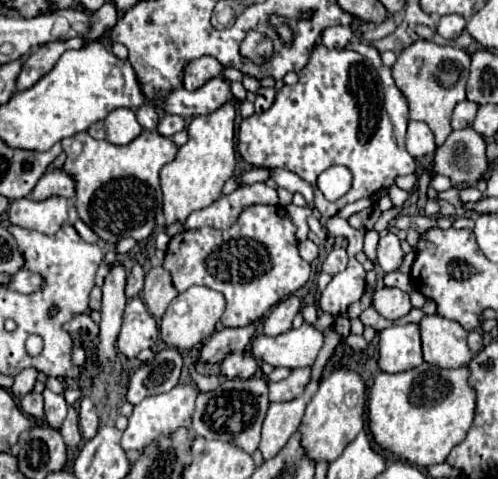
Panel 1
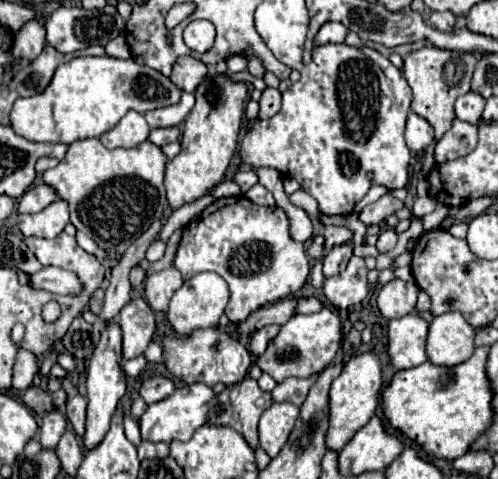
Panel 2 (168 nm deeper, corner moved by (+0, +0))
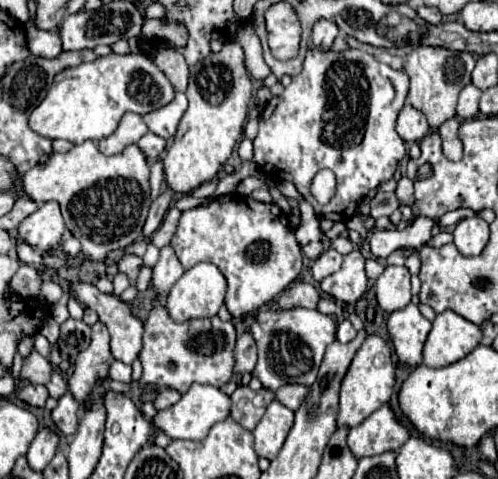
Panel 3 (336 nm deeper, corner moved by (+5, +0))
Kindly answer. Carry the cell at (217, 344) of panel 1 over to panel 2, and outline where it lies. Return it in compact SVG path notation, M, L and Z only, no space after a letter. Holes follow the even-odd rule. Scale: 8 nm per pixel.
M284 298L284 300L278 300L270 306L264 306L260 310L256 310L244 324L238 326L238 332L240 336L250 336L252 330L258 330L262 326L268 326L268 324L284 324L288 322L294 314L296 314L296 304L298 304L300 298Z

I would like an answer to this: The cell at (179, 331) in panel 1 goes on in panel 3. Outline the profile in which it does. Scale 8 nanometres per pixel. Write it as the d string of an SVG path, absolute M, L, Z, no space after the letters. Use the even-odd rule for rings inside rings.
M195 264L193 268L189 268L171 288L169 296L167 296L167 312L175 322L187 322L187 320L195 320L195 318L211 318L219 312L219 308L223 306L223 298L225 298L225 290L227 290L227 280L225 276L219 272L217 266L213 264Z

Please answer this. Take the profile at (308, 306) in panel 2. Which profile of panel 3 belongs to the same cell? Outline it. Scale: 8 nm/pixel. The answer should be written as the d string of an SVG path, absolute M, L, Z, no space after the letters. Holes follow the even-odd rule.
M321 298L321 300L319 300L317 310L319 310L319 312L323 312L323 314L334 316L339 316L343 313L342 305L332 298Z

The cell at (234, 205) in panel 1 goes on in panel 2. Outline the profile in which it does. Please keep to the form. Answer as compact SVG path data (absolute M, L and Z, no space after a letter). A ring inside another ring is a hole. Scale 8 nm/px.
M262 184L252 186L244 196L246 196L248 200L252 200L254 204L260 204L260 206L274 206L274 196L272 196Z

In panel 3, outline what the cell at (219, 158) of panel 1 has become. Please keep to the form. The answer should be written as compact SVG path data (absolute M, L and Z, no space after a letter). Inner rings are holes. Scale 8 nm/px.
M227 42L219 54L211 54L203 62L191 66L185 94L189 108L179 122L175 142L163 158L167 188L175 194L189 194L209 182L243 136L247 104L251 98L251 78L243 66L243 48L235 42Z

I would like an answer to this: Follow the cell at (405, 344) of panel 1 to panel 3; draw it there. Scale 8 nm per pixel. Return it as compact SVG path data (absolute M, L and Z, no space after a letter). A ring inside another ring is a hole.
M409 304L403 310L397 310L389 316L387 332L399 362L409 366L421 364L423 360L421 352L429 330L431 330L431 322L421 316L415 304Z

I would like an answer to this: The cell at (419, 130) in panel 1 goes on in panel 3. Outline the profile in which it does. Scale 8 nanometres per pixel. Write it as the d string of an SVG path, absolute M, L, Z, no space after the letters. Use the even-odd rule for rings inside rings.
M409 102L403 106L403 110L399 112L399 118L397 118L397 132L399 136L407 142L407 144L413 144L413 142L421 142L427 132L429 132L429 124L427 124L427 118L423 112L415 110Z

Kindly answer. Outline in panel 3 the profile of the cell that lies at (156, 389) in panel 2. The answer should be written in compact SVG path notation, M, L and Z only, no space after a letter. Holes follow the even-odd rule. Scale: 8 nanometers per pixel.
M165 388L165 390L161 390L161 392L155 396L153 404L155 404L157 410L163 410L163 408L173 406L179 398L181 398L181 394L179 394L177 390L173 390L173 388Z

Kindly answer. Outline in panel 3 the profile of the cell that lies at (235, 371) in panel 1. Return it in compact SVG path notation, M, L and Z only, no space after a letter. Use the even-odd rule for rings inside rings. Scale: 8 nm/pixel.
M155 306L149 312L143 334L143 350L139 360L143 364L143 384L159 388L175 388L187 392L193 382L211 384L221 388L233 378L235 368L235 328L231 322L223 322L217 316L205 320L189 320L175 324L163 306Z

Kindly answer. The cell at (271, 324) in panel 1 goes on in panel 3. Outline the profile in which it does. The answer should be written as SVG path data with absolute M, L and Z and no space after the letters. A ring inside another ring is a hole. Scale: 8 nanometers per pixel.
M249 330L243 332L243 336L237 340L237 348L235 348L235 372L245 374L245 372L253 372L257 362L257 342L251 336Z

